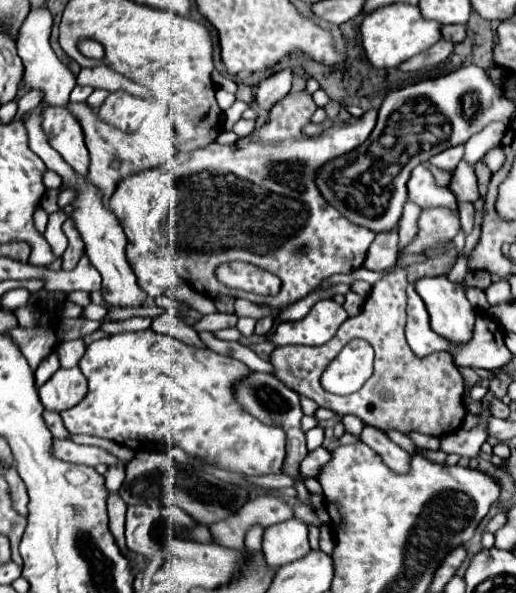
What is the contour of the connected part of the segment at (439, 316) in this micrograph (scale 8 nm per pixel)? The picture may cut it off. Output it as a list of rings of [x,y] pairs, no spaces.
[[[437,275],[437,277],[423,277],[423,279],[415,281],[415,291],[423,299],[423,303],[429,311],[429,317],[431,317],[431,329],[437,335],[447,339],[455,347],[469,343],[469,339],[473,337],[473,325],[475,325],[477,313],[471,307],[471,303],[467,301],[461,285],[451,283],[445,275]]]

